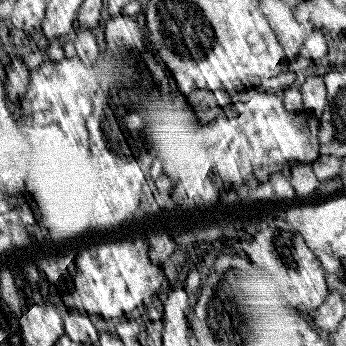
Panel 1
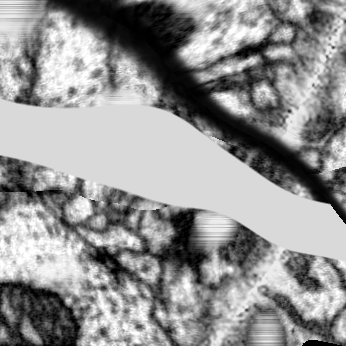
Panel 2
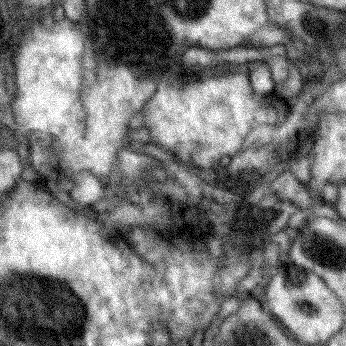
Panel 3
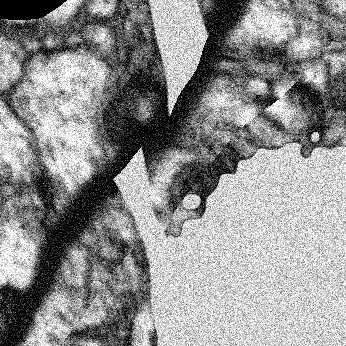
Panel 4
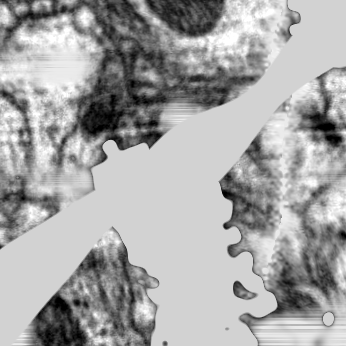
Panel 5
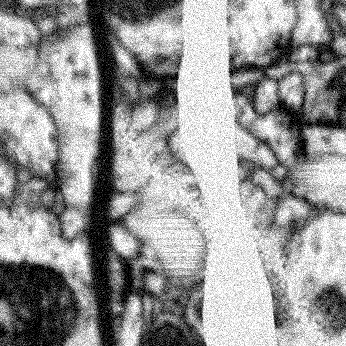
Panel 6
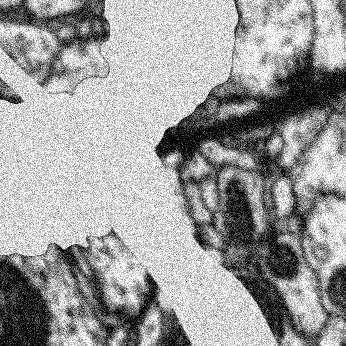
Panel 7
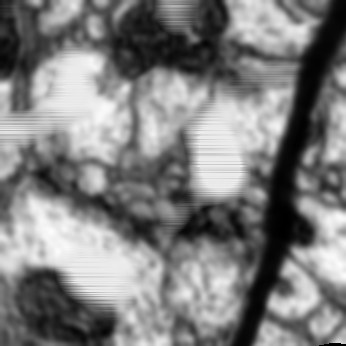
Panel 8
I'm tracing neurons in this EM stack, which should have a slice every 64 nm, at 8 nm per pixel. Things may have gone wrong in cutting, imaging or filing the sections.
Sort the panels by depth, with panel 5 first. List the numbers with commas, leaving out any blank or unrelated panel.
5, 7, 6, 4, 1, 2, 3, 8

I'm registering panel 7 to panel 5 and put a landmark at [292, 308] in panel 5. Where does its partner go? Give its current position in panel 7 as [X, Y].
[275, 257]

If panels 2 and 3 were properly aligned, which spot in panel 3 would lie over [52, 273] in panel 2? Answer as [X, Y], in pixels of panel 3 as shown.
[61, 259]

